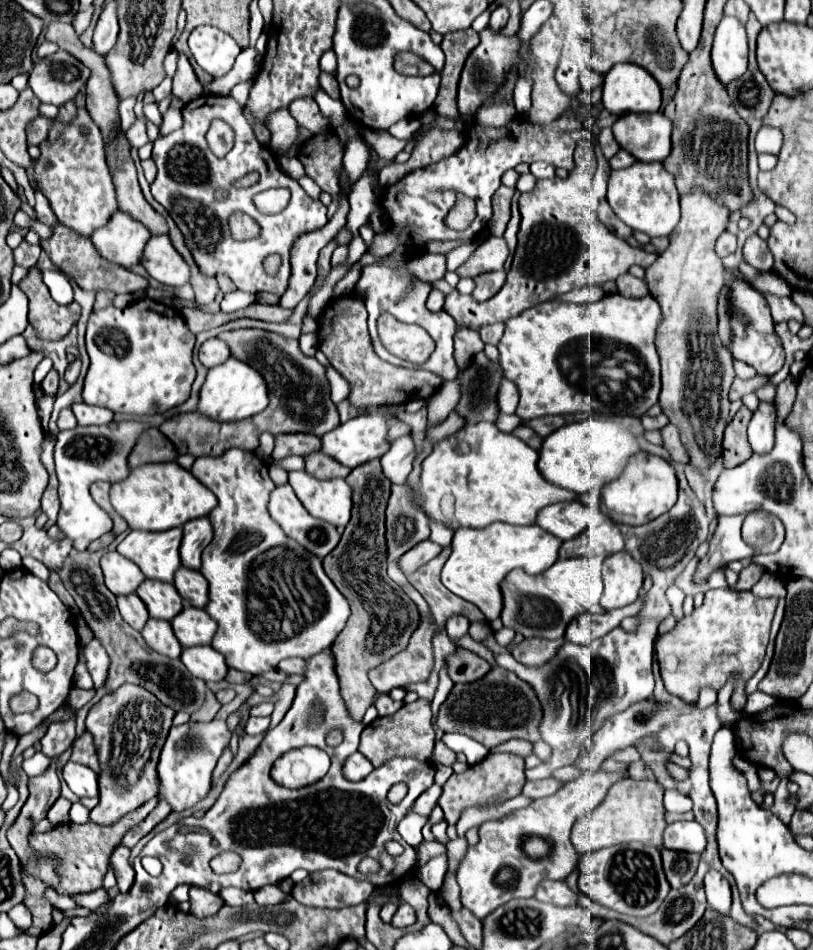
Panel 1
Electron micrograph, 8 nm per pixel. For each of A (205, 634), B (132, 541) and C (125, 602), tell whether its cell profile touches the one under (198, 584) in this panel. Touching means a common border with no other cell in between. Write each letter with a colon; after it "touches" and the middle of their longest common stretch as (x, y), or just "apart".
A: touches (194, 606)
B: touches (174, 573)
C: apart

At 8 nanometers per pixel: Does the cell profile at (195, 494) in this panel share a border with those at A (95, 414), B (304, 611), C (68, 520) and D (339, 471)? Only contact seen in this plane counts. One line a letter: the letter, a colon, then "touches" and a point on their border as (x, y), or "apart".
A: apart
B: touches (206, 487)
C: touches (124, 478)
D: apart

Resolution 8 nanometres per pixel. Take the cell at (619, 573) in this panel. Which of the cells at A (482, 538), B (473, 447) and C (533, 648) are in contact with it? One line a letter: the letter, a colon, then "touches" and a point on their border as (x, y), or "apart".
A: apart
B: touches (602, 568)
C: apart

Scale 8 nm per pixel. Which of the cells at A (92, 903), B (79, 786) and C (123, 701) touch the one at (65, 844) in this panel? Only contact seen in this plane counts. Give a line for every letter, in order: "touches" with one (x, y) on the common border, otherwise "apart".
A: touches (85, 892)
B: apart
C: touches (122, 816)

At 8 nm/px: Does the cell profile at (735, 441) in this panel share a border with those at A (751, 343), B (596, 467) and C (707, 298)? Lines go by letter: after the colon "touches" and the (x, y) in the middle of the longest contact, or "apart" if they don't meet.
A: apart
B: apart
C: touches (722, 441)

